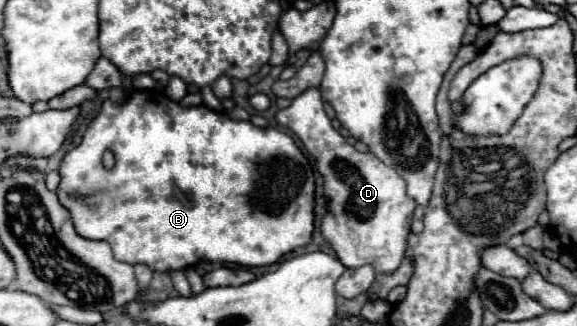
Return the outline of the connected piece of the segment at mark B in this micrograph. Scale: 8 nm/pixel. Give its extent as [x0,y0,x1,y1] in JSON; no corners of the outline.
[55,90,315,272]

